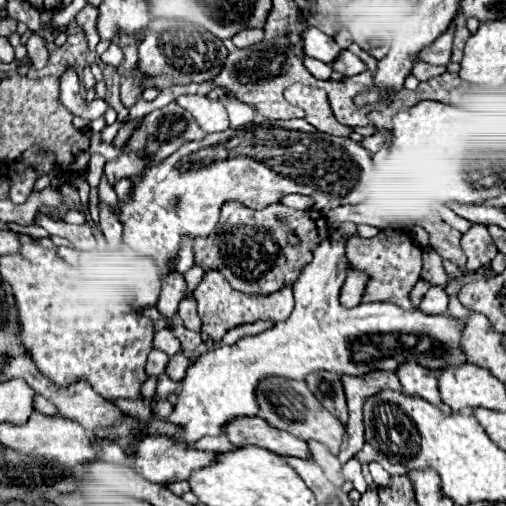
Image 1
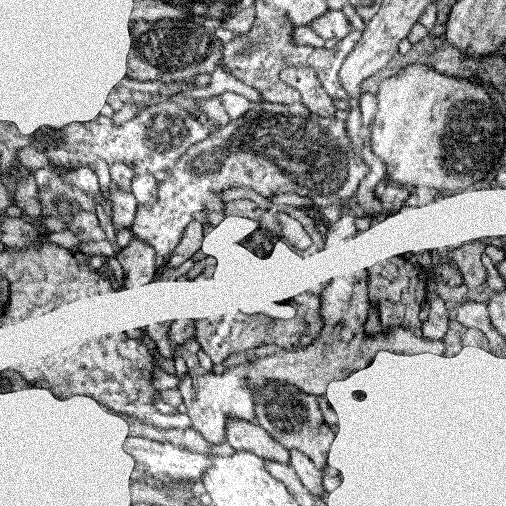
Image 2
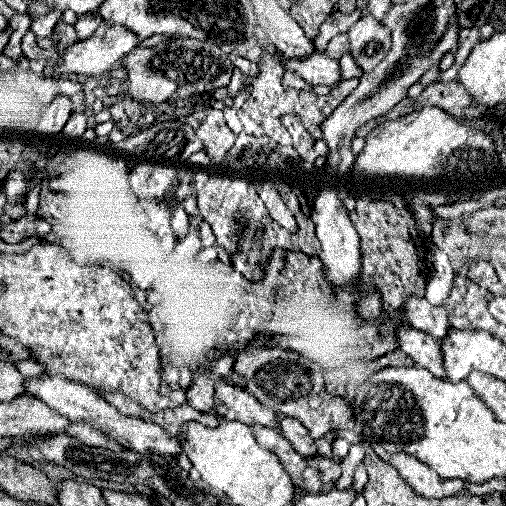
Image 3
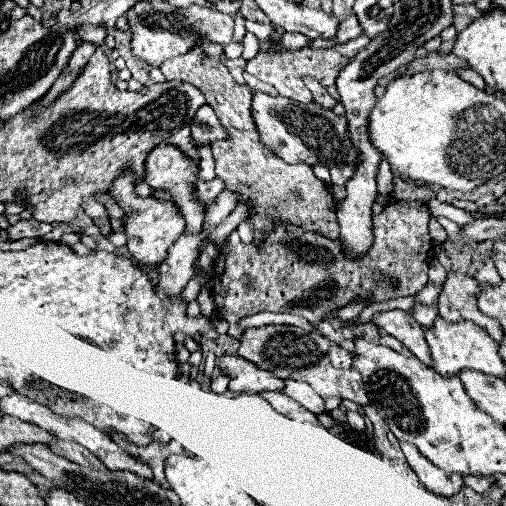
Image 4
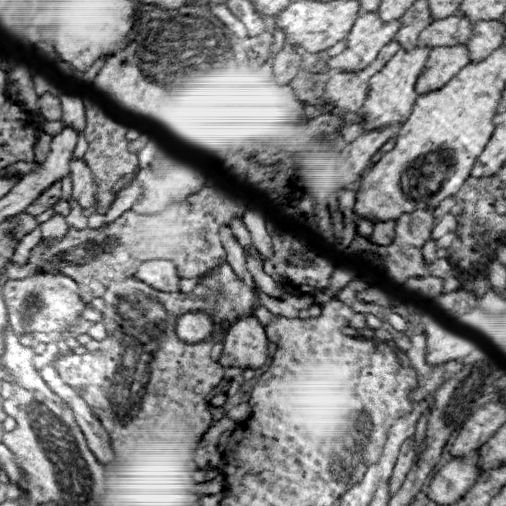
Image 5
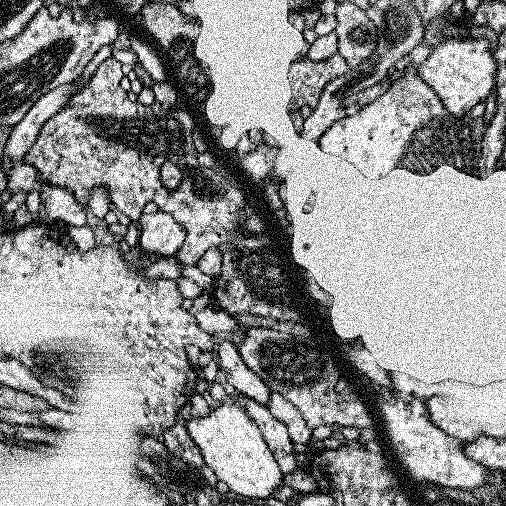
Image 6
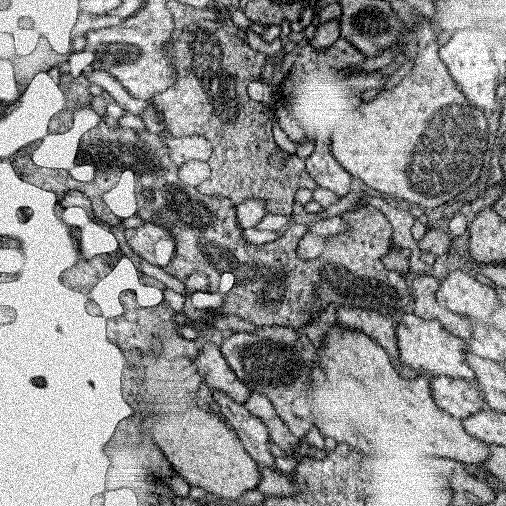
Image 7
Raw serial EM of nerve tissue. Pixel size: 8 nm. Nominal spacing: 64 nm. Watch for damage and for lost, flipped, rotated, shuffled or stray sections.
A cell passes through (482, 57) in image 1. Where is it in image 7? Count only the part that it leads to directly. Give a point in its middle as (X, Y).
(480, 59)

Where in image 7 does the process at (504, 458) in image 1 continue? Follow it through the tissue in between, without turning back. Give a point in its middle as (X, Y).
(403, 420)

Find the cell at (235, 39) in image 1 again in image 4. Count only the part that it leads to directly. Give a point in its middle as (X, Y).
(251, 11)

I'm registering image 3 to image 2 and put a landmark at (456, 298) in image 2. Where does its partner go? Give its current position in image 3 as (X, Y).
(459, 255)

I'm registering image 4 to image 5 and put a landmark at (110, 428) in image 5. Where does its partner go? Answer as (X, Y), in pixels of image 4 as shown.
(47, 123)

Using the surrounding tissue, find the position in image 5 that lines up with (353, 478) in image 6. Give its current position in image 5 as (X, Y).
(478, 241)

